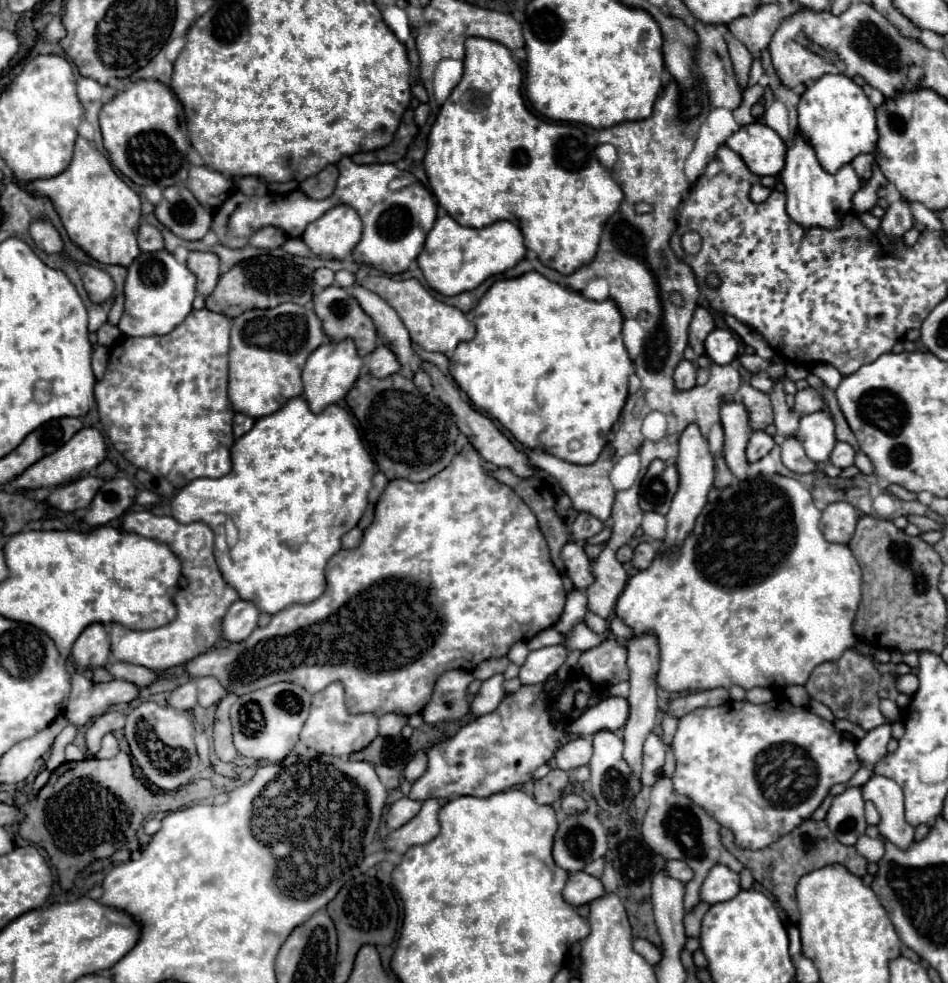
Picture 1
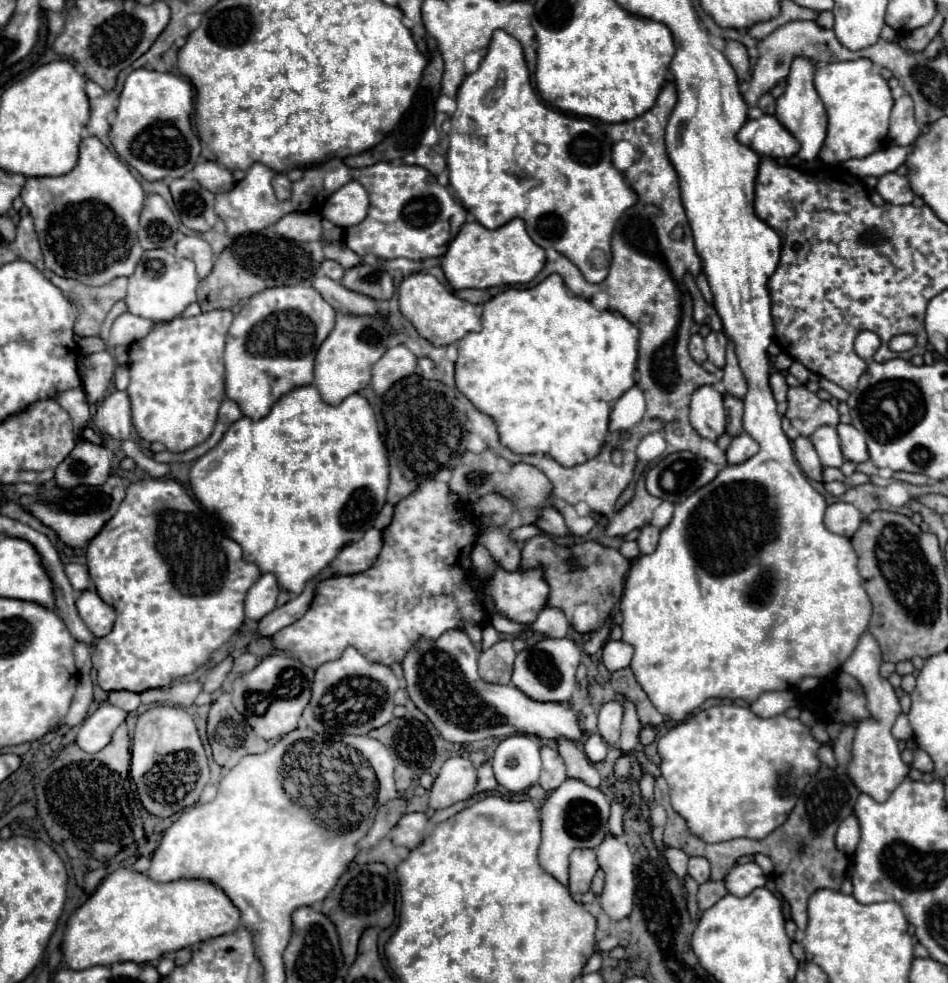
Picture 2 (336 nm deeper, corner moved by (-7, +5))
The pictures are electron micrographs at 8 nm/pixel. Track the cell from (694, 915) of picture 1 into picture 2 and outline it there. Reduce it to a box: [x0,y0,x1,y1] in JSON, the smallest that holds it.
[654,766,860,930]

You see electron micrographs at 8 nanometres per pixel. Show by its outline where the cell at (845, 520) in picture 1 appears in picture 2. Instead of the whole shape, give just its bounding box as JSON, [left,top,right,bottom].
[824,502,862,538]

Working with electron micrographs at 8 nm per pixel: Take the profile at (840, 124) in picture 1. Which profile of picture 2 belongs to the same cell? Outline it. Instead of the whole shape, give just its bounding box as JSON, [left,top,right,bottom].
[814,58,894,164]

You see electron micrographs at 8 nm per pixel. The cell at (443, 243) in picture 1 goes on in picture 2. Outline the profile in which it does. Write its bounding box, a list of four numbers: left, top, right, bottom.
[442,218,546,288]

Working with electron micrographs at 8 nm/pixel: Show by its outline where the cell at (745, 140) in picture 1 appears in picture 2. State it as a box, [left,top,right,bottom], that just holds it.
[738,114,800,158]

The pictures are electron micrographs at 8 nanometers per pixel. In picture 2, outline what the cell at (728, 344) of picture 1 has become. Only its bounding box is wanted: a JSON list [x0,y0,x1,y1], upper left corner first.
[704,332,726,368]

